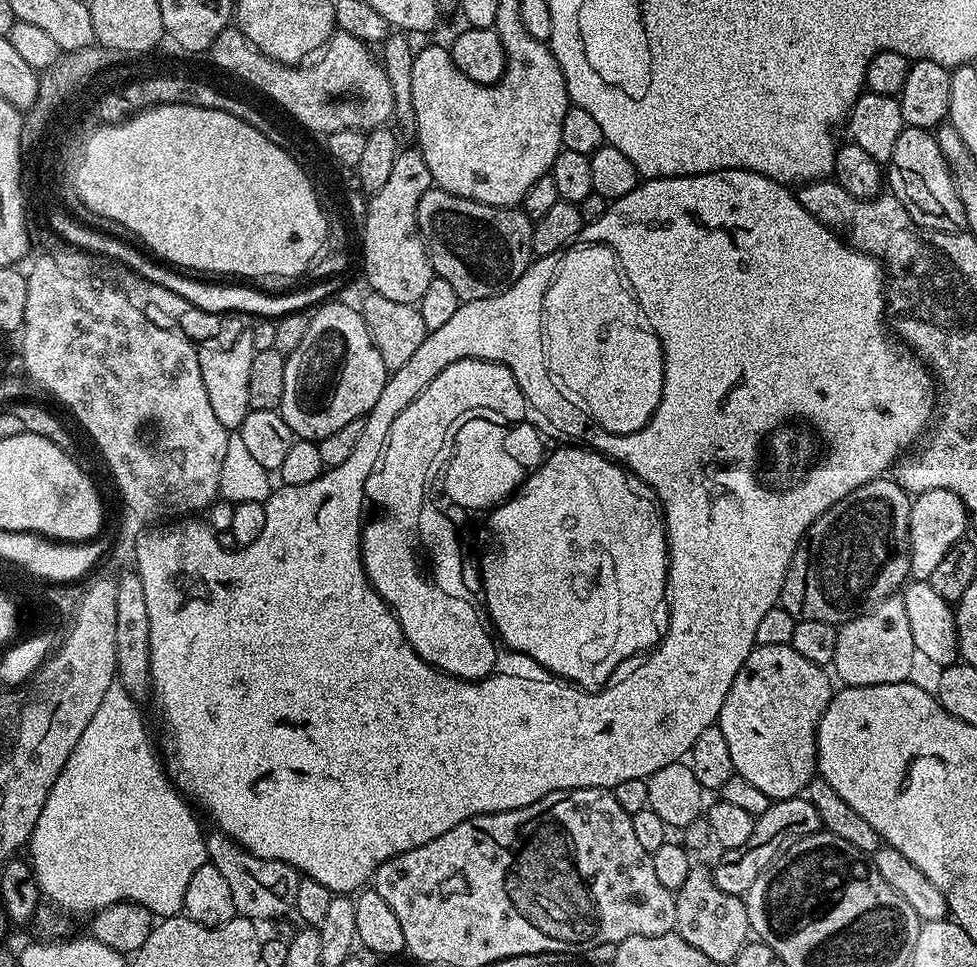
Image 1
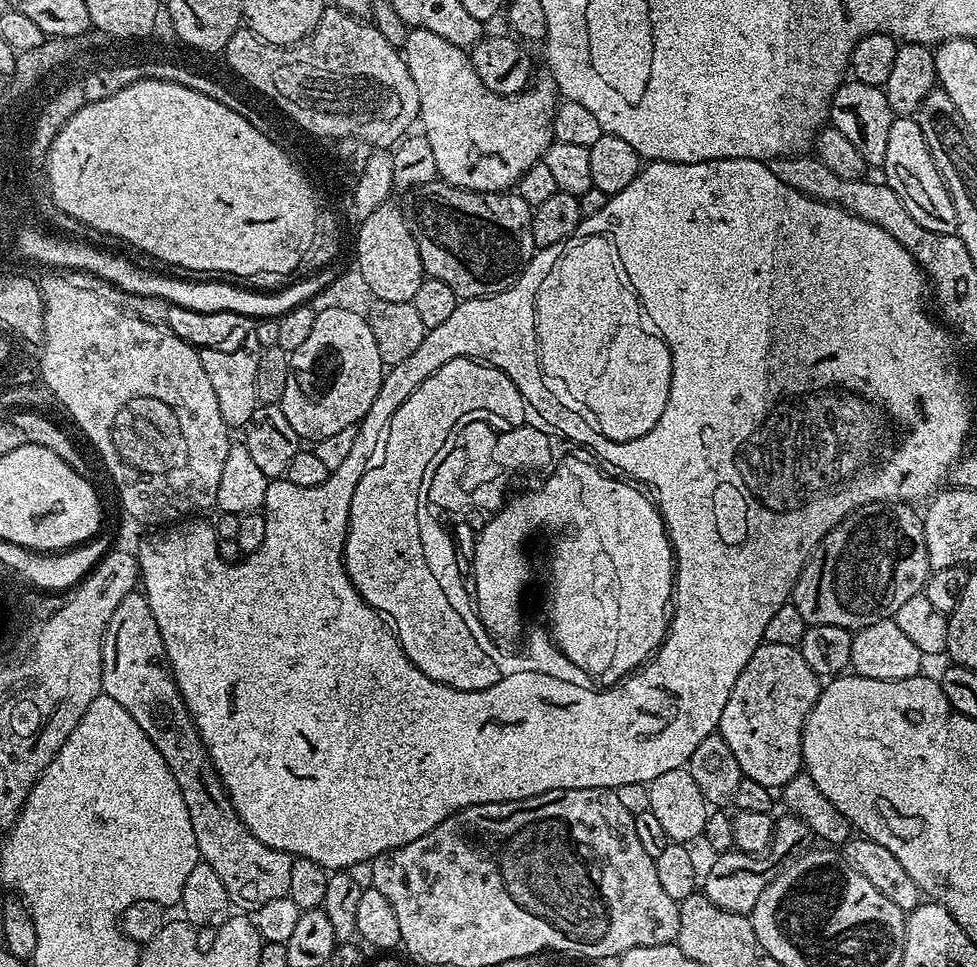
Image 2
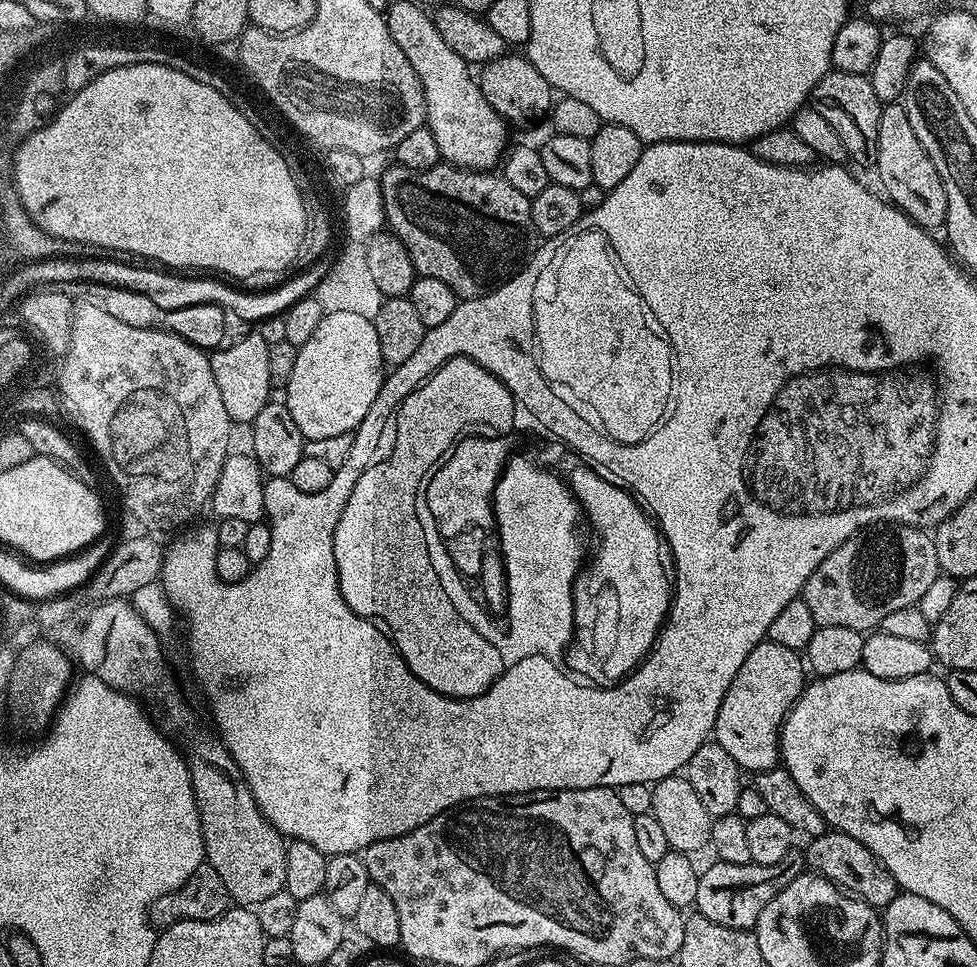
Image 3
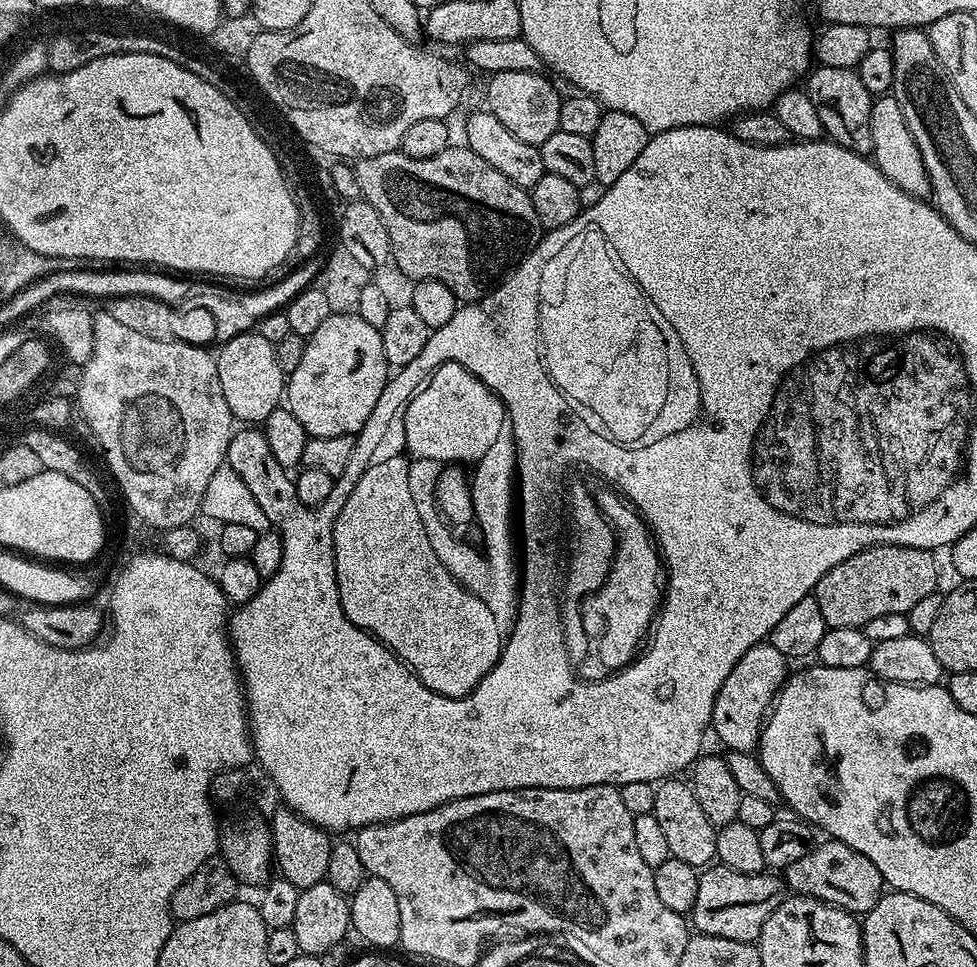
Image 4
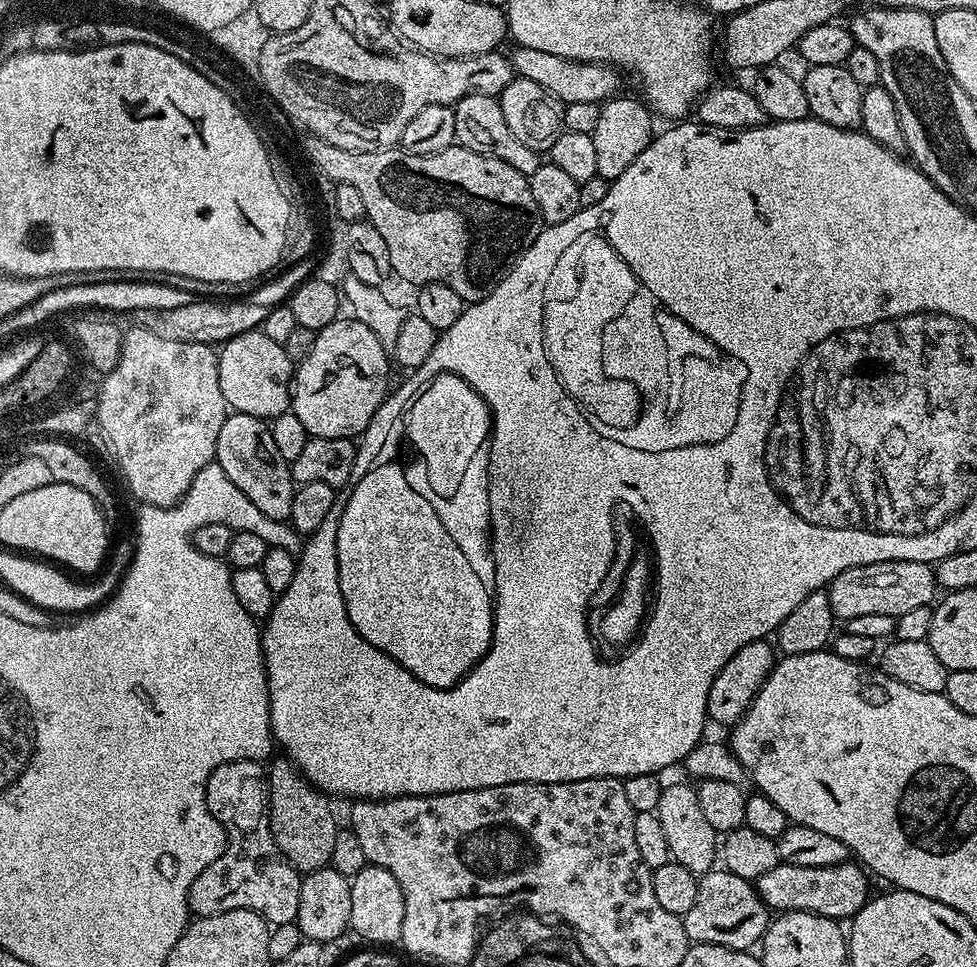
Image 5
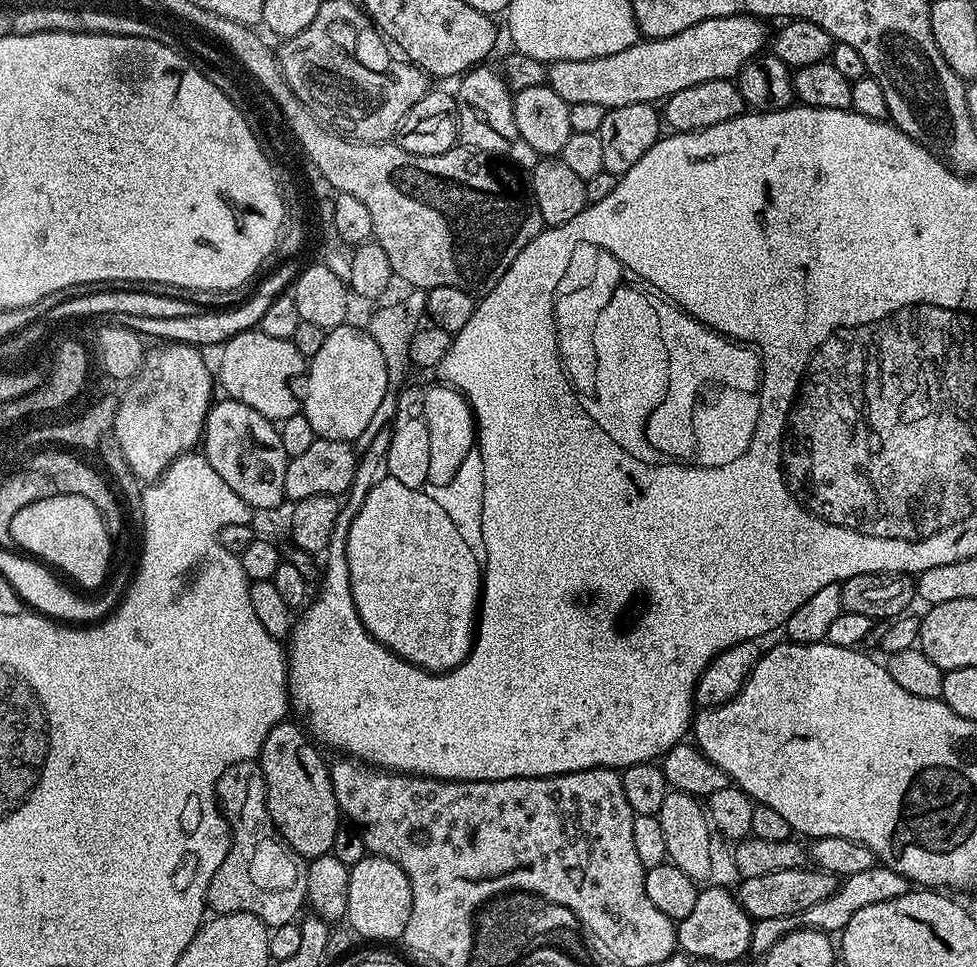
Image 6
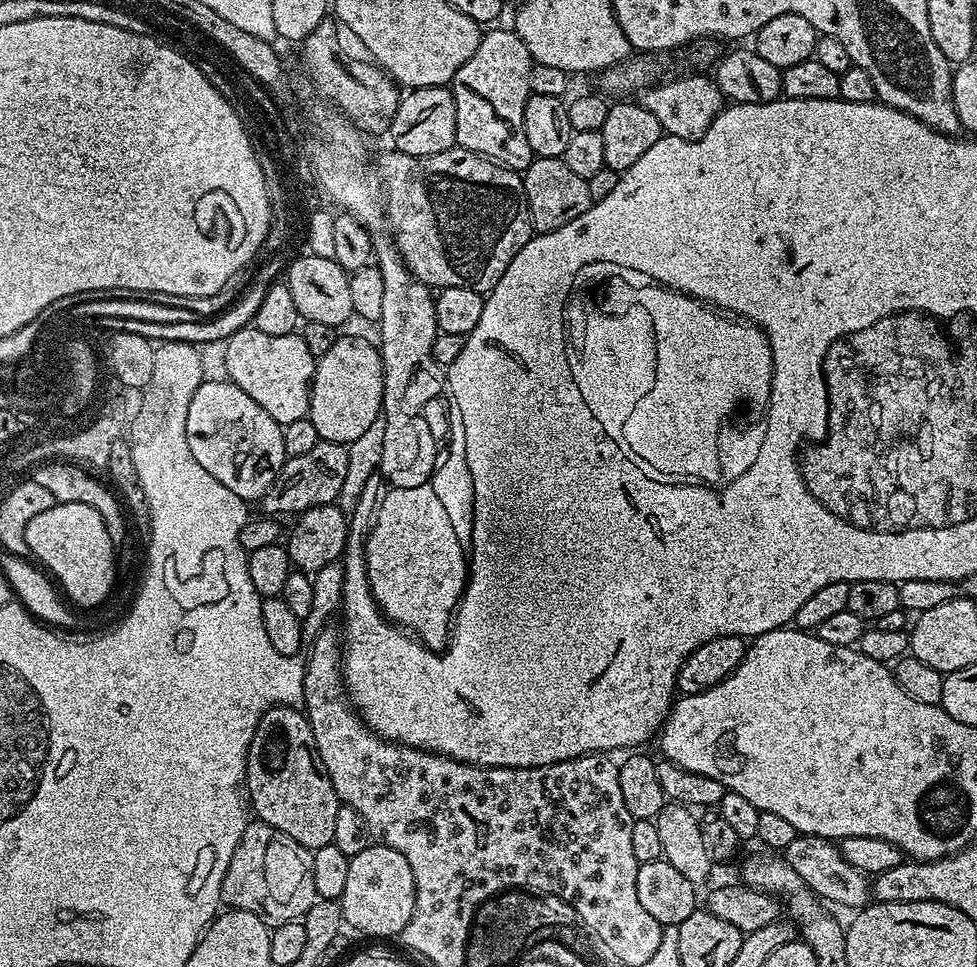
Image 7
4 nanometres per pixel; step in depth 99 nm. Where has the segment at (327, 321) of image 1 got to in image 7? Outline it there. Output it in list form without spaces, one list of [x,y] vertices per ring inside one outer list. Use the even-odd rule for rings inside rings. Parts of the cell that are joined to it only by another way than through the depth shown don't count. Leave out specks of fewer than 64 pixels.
[[[341,335],[317,359],[307,419],[314,422],[321,440],[347,446],[382,415],[383,406],[384,367],[379,347],[360,336]]]

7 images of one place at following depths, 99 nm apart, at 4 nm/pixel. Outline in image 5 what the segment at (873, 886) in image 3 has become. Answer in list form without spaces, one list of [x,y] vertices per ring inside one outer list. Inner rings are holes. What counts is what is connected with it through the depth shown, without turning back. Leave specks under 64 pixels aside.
[[[782,862],[754,883],[756,893],[773,913],[813,912],[819,916],[829,916],[832,912],[845,912],[851,918],[870,899],[867,875],[869,873],[856,862],[838,866],[794,866]]]

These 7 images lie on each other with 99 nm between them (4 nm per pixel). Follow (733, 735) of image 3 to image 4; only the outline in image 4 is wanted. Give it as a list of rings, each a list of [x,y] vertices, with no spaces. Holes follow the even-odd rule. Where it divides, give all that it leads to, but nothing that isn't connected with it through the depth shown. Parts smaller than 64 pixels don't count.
[[[771,642],[755,644],[738,658],[722,690],[714,698],[711,731],[725,744],[728,752],[752,752],[759,745],[760,731],[780,691],[790,675],[790,661]]]

